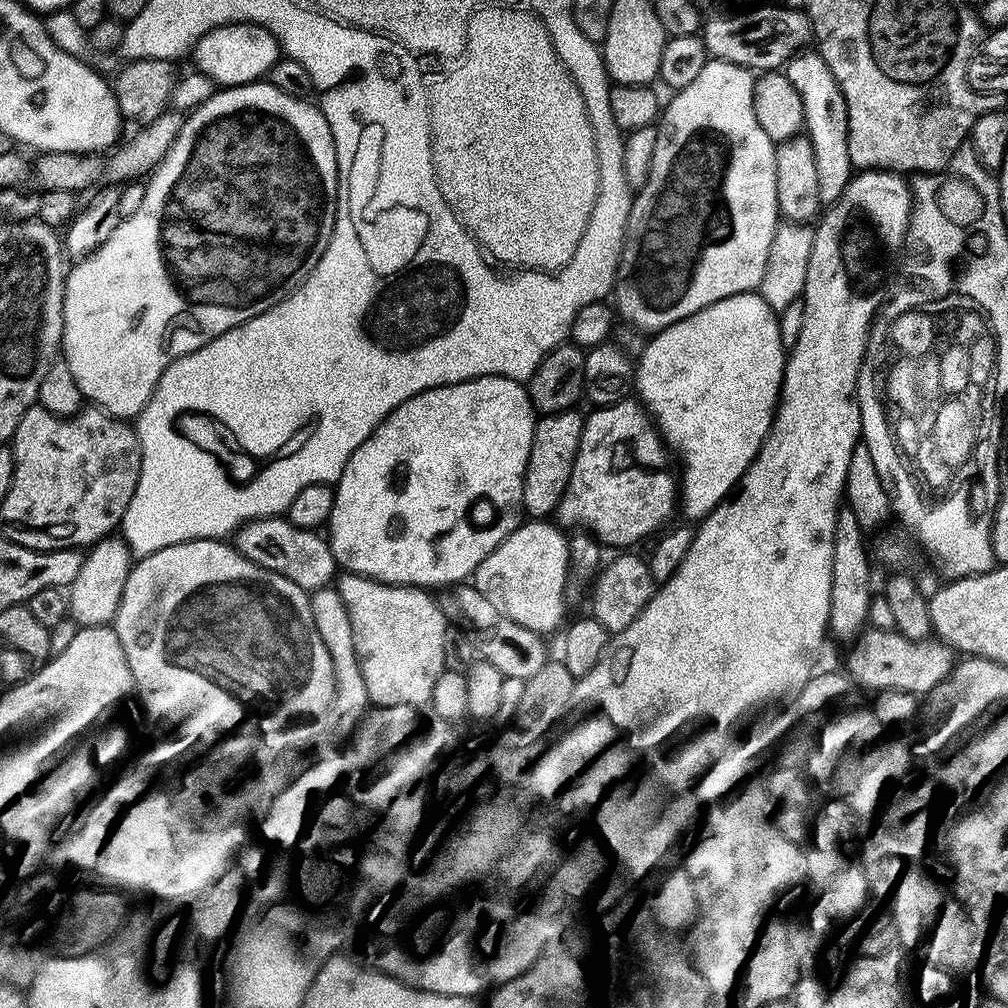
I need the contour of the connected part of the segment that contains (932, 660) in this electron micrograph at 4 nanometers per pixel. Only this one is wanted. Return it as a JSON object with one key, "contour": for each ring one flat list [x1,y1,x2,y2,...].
{"contour":[[880,628,866,630,857,637,851,648,847,673,855,683,857,681,870,692,892,688,926,696,938,682,947,678,954,663,954,650,943,640,934,636,921,640,908,639,894,628,888,631]]}

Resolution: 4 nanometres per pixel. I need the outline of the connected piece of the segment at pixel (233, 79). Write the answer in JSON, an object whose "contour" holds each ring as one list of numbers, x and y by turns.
{"contour":[[221,24,213,26,197,39,190,51,195,71,208,75,217,86,250,84,267,77,281,59,280,43,261,24]]}

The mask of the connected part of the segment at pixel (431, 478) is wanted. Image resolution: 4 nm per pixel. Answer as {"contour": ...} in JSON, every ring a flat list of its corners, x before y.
{"contour":[[479,376,457,384,438,386,422,394,414,394,414,398,402,402,402,406,395,408,373,430,370,438,366,438,366,442,362,442,362,446,354,450,350,462,346,462,346,470,342,470,340,479,334,485,336,497,332,507,332,519,327,525,326,532,330,537,332,552,336,555,337,565,341,569,356,572,359,576,381,580,383,584,403,584,425,590,433,590,432,588,436,587,439,589,441,586,455,586,467,581,475,573,478,565,522,523,524,471,528,465,528,455,537,419,532,400,528,397,527,387,521,381,511,380,505,376]]}

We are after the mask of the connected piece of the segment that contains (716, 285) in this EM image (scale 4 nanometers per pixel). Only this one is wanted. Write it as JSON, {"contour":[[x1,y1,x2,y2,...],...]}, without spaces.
{"contour":[[709,59,706,66,702,66,702,71,699,72,698,78,694,78,694,82,690,82,690,86,679,89,675,93,676,96,672,101,665,103,662,108,662,115,658,120,658,146,654,146,654,162,650,166,650,174,644,187,635,193,632,202,632,213,628,215,628,231,624,242,624,252,620,256,620,270,616,273,616,282,614,285,614,308,617,313,620,312,633,324,636,328,652,328,651,330,659,330,668,328,674,322,678,322,682,318,686,318,690,314,694,314,698,310,702,310,706,306,710,306,714,302,718,302,722,298,730,298,739,292,750,292,759,289,760,283,764,281,764,275,768,269,768,262,772,259,772,243,774,242,774,234,778,227,778,217,780,216,780,207,778,206,778,182,776,181,776,144,766,134,766,130,762,130,762,126,758,124,754,110,754,92,756,90,756,80,753,73,742,66,734,66,730,62,722,62,721,60]]}

